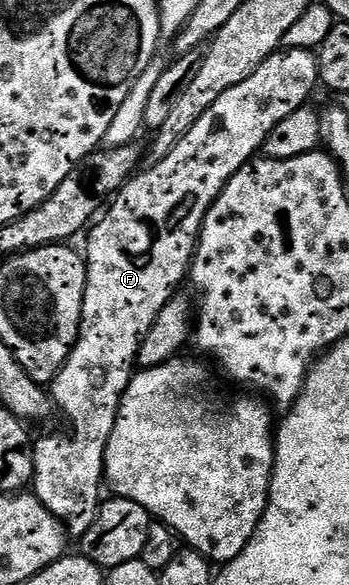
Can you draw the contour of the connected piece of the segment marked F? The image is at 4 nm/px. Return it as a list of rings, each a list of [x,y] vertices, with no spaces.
[[[285,47],[275,52],[263,61],[263,65],[259,65],[259,69],[255,69],[251,77],[247,77],[247,81],[227,89],[227,93],[223,93],[223,97],[219,97],[215,105],[211,105],[211,109],[195,121],[183,141],[179,141],[179,145],[175,145],[163,161],[148,166],[147,171],[134,174],[108,204],[109,212],[92,224],[83,250],[87,285],[77,344],[51,384],[56,410],[65,414],[70,431],[45,435],[33,444],[32,494],[47,505],[55,518],[61,520],[61,526],[70,536],[83,536],[91,525],[95,525],[97,511],[103,502],[101,487],[103,491],[105,450],[115,429],[121,395],[133,380],[137,354],[151,325],[155,325],[155,317],[159,317],[159,313],[163,313],[163,305],[178,294],[180,287],[177,286],[186,282],[209,206],[216,201],[219,193],[223,193],[234,173],[264,148],[271,129],[300,107],[306,106],[310,102],[309,94],[318,87],[317,56],[313,51]]]

